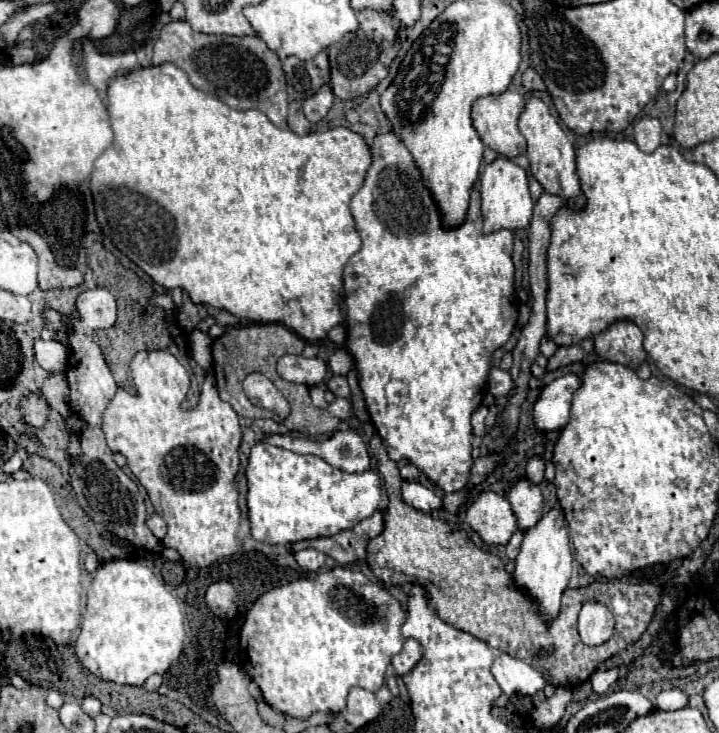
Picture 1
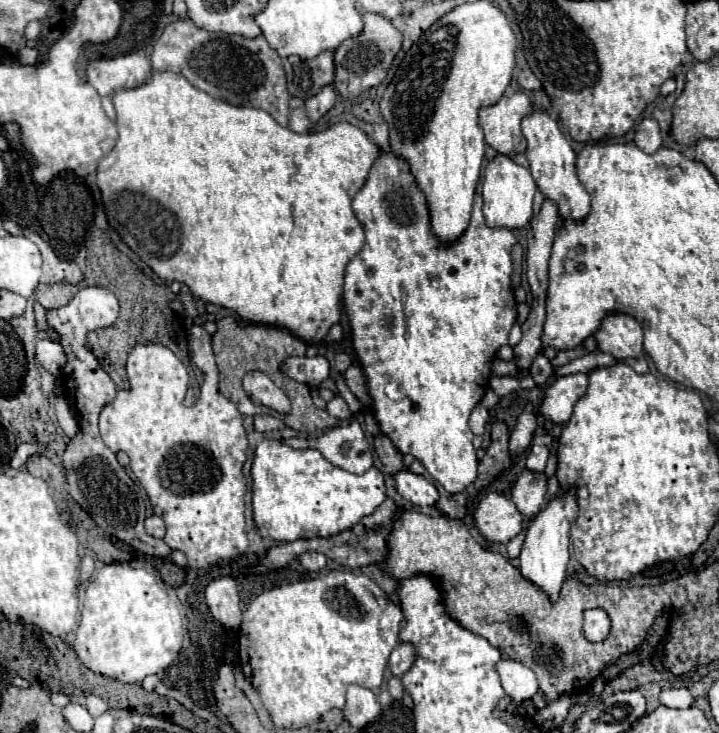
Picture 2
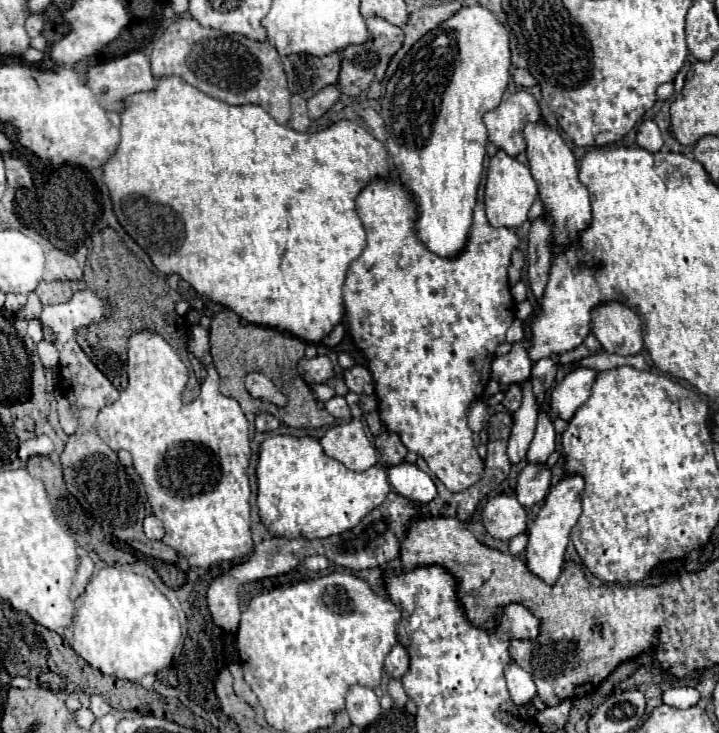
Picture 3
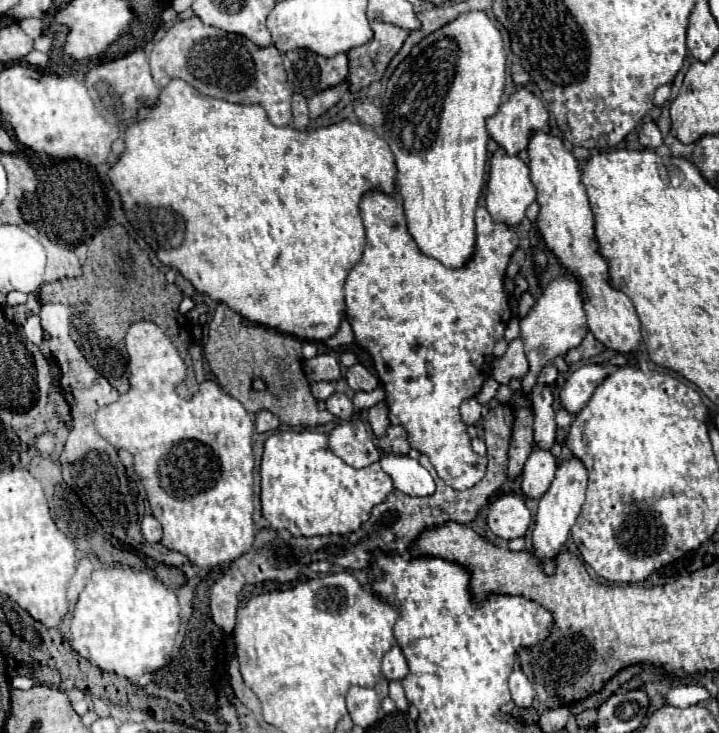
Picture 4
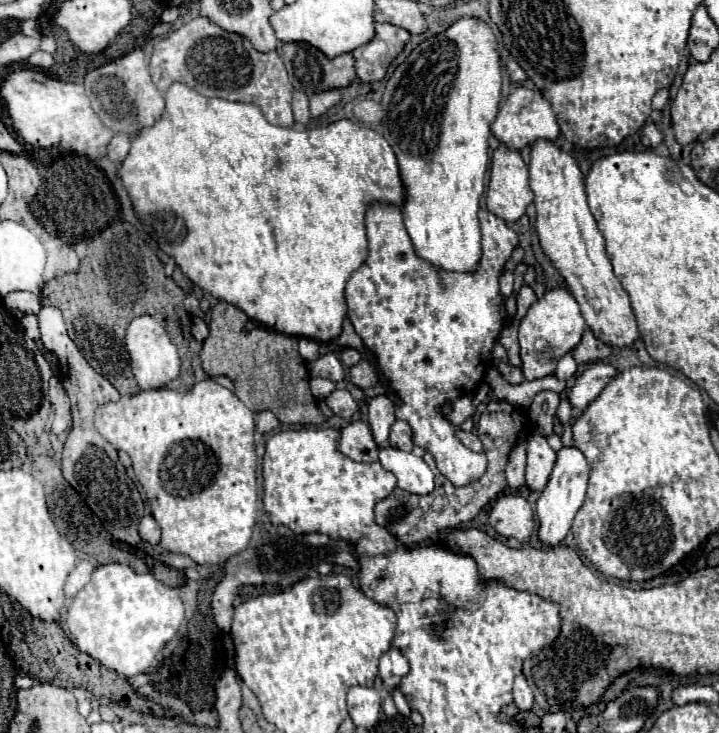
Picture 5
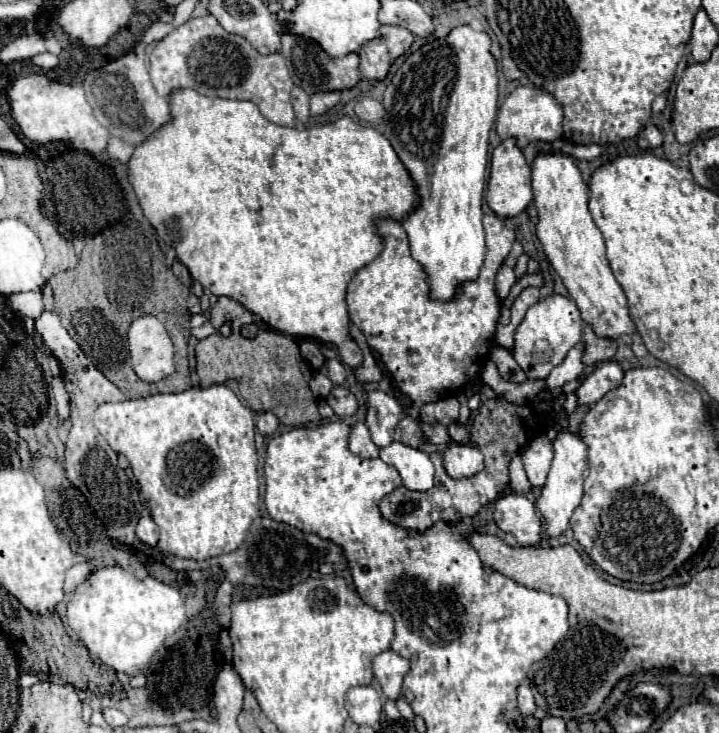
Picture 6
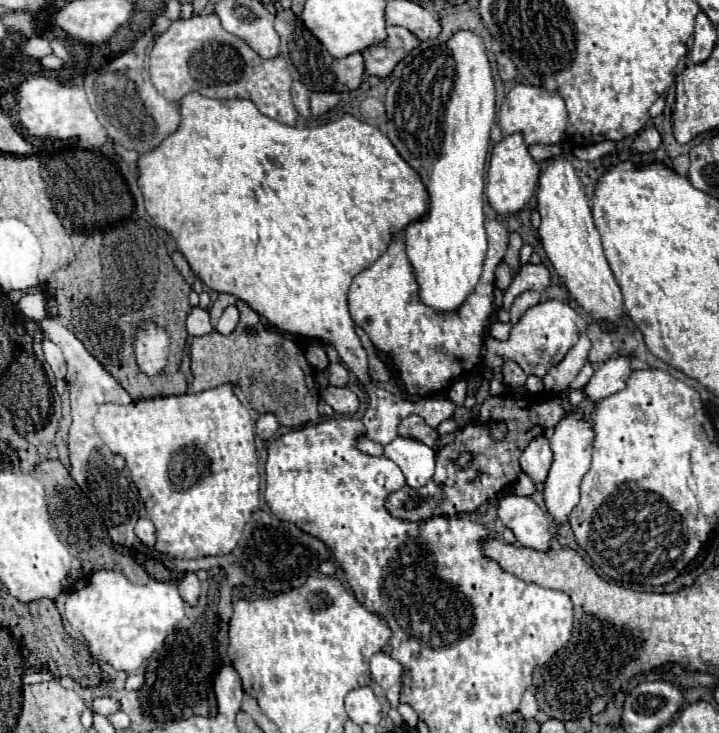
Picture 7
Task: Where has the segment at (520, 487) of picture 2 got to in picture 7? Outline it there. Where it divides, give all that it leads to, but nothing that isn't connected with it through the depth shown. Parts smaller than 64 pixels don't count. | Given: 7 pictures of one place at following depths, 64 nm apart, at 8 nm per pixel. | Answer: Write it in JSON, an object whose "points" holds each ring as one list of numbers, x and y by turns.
{"points":[[538,436,528,444,524,454,520,456,522,470,536,482,544,482,548,476,548,468,552,464,552,450,546,436]]}

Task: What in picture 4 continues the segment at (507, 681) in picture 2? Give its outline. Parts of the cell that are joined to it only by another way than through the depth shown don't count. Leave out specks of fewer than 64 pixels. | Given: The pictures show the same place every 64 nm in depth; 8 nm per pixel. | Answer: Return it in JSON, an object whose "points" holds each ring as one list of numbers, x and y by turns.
{"points":[[516,668,510,674,510,692,512,692,512,700,518,708,530,708,530,704,534,700,534,688,520,668]]}

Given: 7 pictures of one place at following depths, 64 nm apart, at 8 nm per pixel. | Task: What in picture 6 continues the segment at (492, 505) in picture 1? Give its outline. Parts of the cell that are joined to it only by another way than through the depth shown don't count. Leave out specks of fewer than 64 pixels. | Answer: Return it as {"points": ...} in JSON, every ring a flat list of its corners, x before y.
{"points":[[522,494,502,496,494,506,494,522,504,532,514,534,520,546,538,546,542,542,542,518]]}

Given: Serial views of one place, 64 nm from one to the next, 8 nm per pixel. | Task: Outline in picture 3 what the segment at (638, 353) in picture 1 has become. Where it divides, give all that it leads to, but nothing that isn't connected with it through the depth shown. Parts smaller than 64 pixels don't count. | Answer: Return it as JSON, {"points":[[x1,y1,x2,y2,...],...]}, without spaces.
{"points":[[616,300,602,302,592,310,592,332,606,352,638,354,642,350,642,324,636,312]]}

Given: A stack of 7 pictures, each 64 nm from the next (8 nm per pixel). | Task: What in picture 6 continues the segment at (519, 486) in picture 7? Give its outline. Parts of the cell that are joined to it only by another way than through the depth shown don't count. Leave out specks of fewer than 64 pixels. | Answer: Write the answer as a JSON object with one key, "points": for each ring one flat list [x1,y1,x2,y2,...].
{"points":[[516,454,516,456,512,458,512,464,510,464,510,486,512,486,518,494,526,494,526,492,532,488,532,484,530,484,528,478,526,478,526,472,524,472,524,468,522,468,520,454]]}

